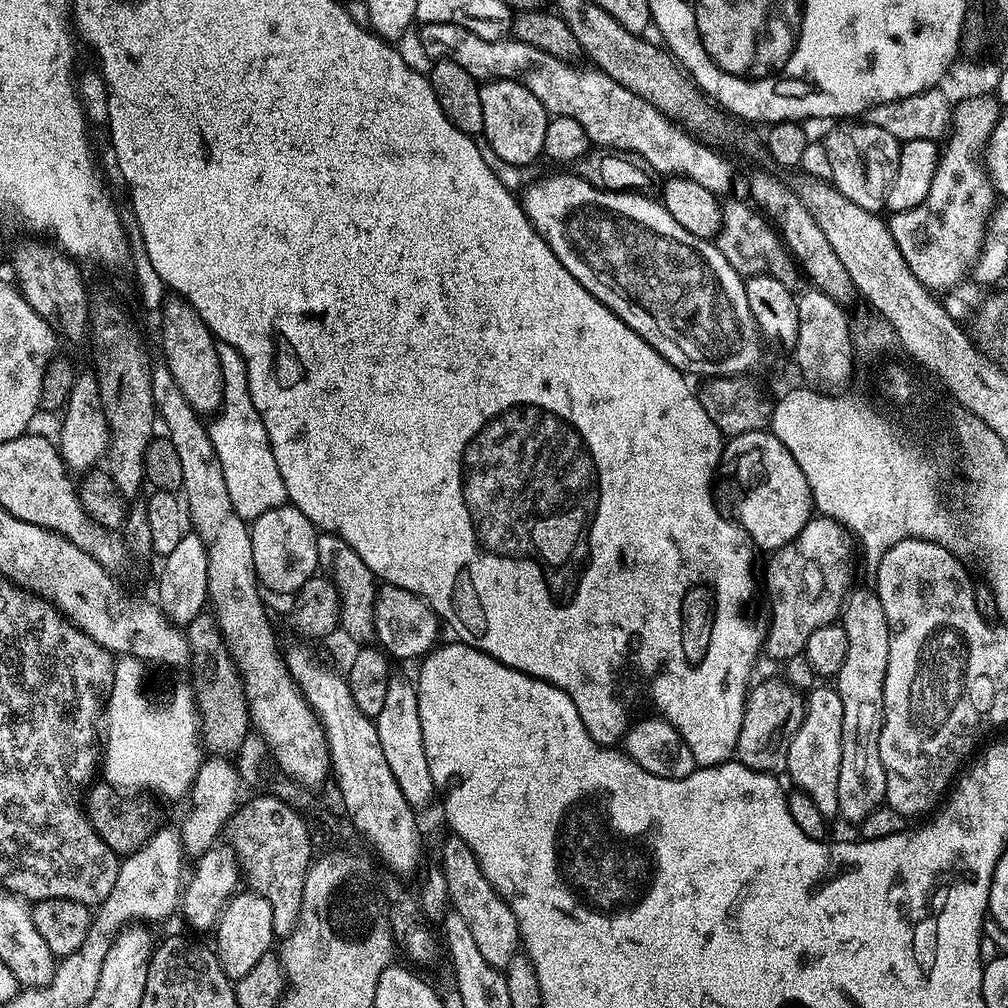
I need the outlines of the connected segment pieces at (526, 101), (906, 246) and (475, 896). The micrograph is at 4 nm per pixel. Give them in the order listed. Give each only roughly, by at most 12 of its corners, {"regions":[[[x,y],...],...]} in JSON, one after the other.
{"regions":[[[517,80],[480,84],[483,139],[504,164],[541,159],[548,112]],[[944,148],[930,194],[886,223],[933,294],[973,271],[998,193]],[[456,835],[441,843],[449,905],[490,966],[517,955],[520,923]]]}

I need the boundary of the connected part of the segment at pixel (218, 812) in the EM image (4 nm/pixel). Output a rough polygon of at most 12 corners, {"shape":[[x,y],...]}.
{"shape":[[225,755],[200,763],[178,828],[187,855],[213,847],[241,803]]}

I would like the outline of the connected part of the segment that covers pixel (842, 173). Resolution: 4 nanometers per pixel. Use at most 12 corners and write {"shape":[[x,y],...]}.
{"shape":[[867,122],[822,140],[830,183],[879,213],[901,141]]}

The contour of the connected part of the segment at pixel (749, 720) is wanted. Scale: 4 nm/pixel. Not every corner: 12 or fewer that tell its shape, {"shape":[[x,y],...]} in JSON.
{"shape":[[784,680],[753,683],[735,759],[783,773],[805,697]]}

